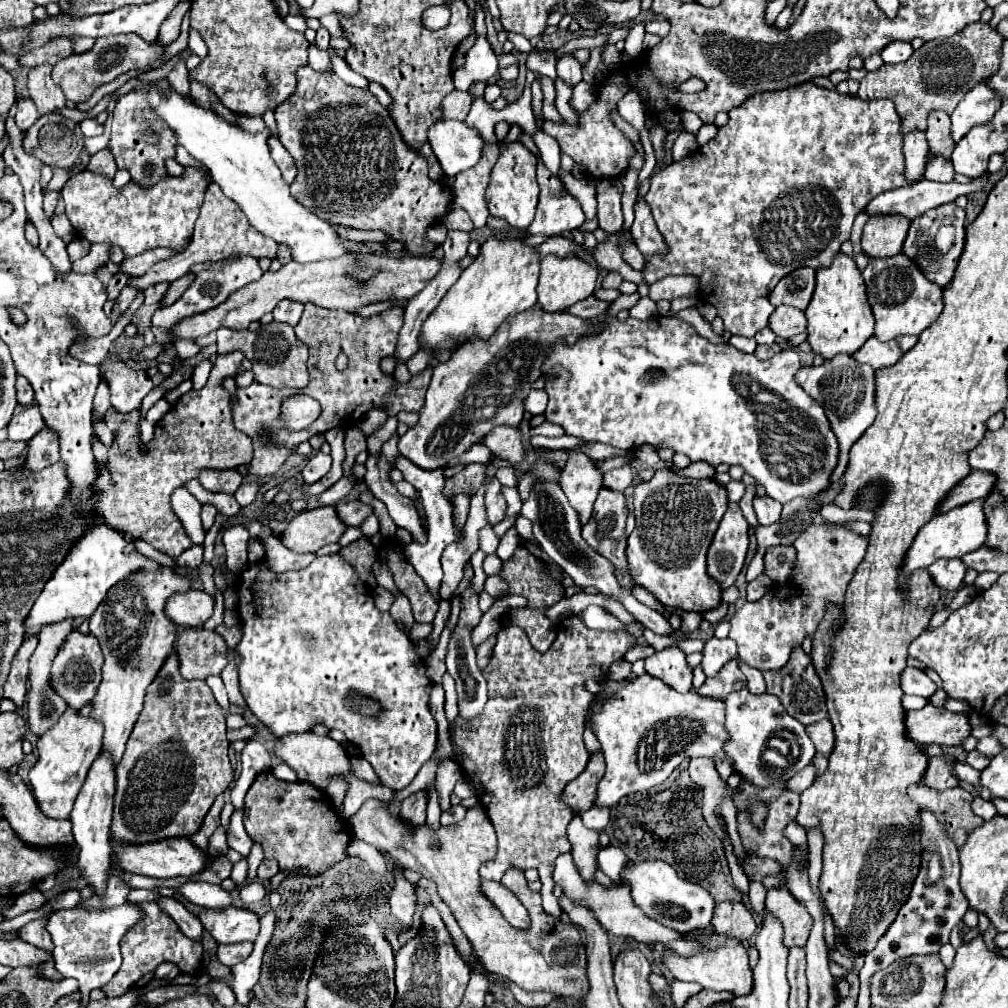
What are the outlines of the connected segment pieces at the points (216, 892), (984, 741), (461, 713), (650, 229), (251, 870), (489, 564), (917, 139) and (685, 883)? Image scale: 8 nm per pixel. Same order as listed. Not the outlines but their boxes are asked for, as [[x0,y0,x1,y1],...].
[[178,883,232,909],[975,737,1004,758],[446,629,488,723],[630,199,666,257],[247,843,264,882],[484,555,502,575],[904,133,928,183],[622,859,714,933]]

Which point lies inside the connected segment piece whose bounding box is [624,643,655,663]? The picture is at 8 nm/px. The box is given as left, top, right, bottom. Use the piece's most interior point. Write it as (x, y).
(639, 651)

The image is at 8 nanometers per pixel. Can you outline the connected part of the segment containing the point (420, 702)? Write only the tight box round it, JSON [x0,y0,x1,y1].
[236,553,438,791]

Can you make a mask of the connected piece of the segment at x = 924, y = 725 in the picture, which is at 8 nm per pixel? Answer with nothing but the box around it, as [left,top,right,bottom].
[906,705,972,747]

